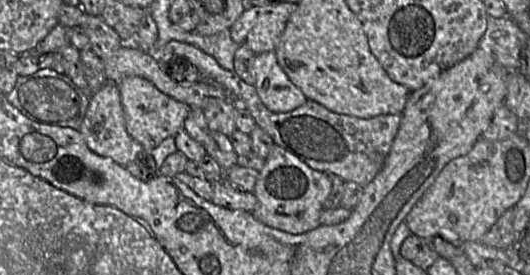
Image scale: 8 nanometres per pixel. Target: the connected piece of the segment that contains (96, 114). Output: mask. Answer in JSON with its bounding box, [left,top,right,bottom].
[79,82,143,166]

